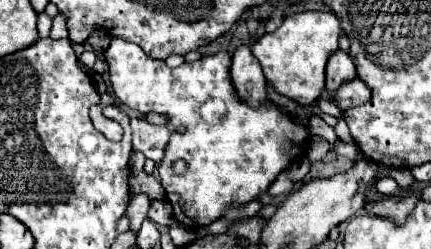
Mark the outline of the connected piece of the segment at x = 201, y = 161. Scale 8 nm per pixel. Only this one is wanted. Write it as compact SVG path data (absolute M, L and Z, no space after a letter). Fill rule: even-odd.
M111 38L111 44L105 50L105 62L109 66L115 98L121 100L121 104L139 112L161 112L171 118L167 126L173 130L173 136L169 140L165 158L159 164L159 174L165 196L173 206L173 216L185 228L209 226L219 216L223 216L227 208L241 208L243 204L249 204L257 196L265 194L275 178L307 150L307 130L295 124L275 104L253 110L237 98L229 78L231 56L227 52L205 56L197 62L181 64L179 68L169 68L165 62L145 56L137 44L121 38ZM179 126L185 126L183 134L177 132ZM177 160L183 160L187 164L185 174L173 172L173 164Z

